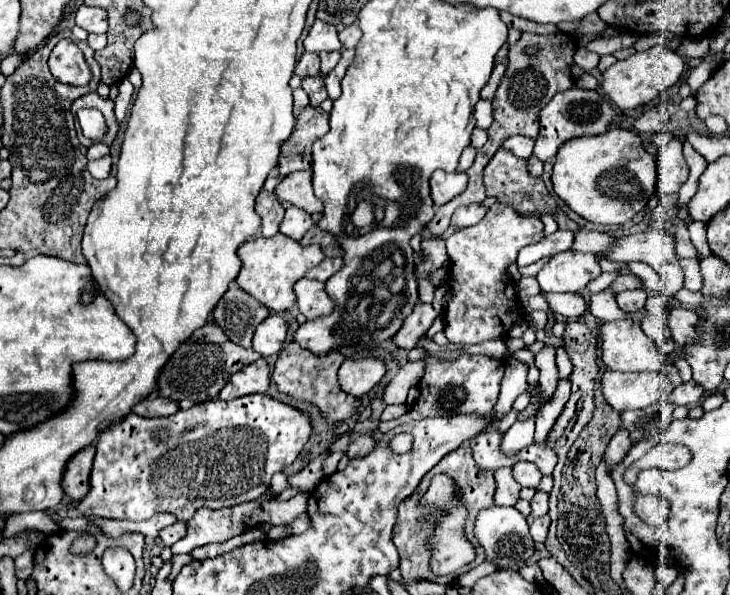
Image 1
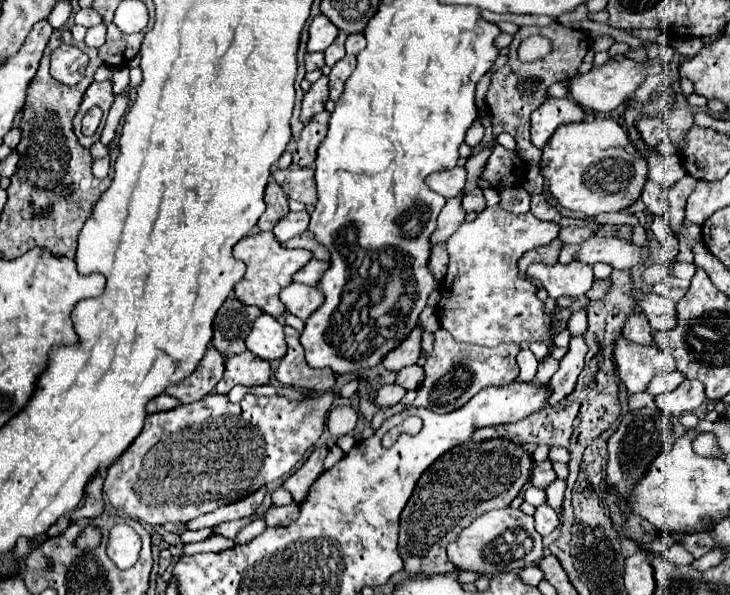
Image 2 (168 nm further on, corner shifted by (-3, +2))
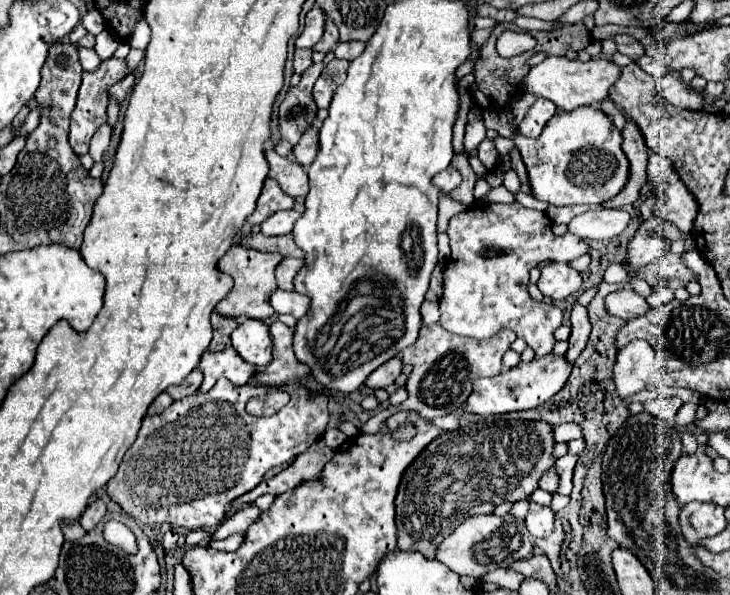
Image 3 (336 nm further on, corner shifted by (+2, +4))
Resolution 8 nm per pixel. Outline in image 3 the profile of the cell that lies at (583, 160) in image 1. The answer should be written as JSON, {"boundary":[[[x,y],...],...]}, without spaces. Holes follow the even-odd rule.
{"boundary":[[[578,106],[570,112],[556,112],[538,138],[522,136],[518,128],[512,128],[502,110],[486,110],[484,124],[516,144],[536,200],[544,200],[552,206],[598,206],[614,198],[628,180],[628,160],[620,148],[622,134],[600,108]]]}

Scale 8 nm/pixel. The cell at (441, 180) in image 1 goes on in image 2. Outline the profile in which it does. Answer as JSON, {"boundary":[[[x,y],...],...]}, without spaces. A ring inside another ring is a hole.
{"boundary":[[[455,166],[453,170],[443,170],[443,172],[435,172],[427,178],[427,186],[431,186],[437,194],[445,196],[445,198],[455,198],[457,194],[461,194],[463,186],[465,186],[465,178],[467,178],[467,170],[461,166]]]}

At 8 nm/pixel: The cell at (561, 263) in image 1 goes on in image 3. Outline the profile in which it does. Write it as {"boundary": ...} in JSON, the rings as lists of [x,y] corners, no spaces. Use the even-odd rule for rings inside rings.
{"boundary":[[[550,262],[542,268],[542,276],[538,280],[538,288],[544,296],[552,300],[564,300],[576,294],[582,286],[582,276],[574,268],[562,262]]]}

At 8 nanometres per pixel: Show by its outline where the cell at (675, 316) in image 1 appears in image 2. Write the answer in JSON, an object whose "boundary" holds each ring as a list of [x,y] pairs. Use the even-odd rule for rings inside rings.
{"boundary":[[[645,294],[641,300],[641,312],[649,318],[651,328],[655,330],[671,330],[677,324],[677,304],[669,298],[657,294]]]}

